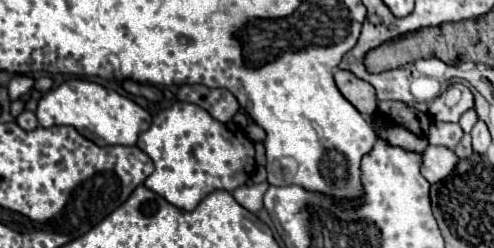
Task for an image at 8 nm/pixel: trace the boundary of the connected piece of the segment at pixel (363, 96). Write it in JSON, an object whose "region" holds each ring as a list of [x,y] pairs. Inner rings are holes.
{"region":[[[334,70],[334,80],[342,96],[364,116],[370,118],[376,112],[376,92],[374,88],[366,82],[350,74],[348,70]]]}

